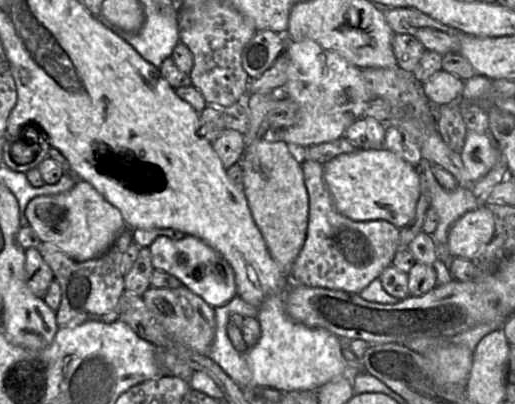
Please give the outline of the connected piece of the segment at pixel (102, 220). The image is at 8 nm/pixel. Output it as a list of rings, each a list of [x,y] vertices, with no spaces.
[[[84,180],[77,181],[70,191],[33,198],[24,213],[41,242],[56,246],[77,262],[104,254],[127,228],[120,211]]]

